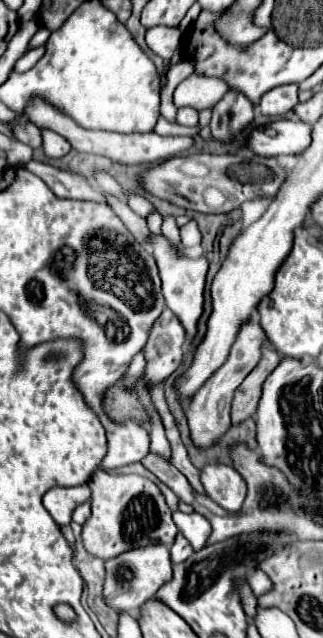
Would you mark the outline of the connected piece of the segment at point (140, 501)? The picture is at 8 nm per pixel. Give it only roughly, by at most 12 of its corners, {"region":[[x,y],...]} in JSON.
{"region":[[95,471],[83,545],[107,561],[173,543],[159,487]]}

